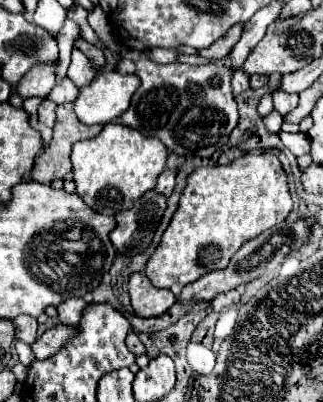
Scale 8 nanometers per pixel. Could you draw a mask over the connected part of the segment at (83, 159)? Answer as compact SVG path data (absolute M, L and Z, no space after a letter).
M110 121L96 137L78 141L72 149L76 193L96 213L114 217L120 211L130 209L146 191L154 189L158 173L166 167L166 157L168 151L156 137L148 137L118 121Z

